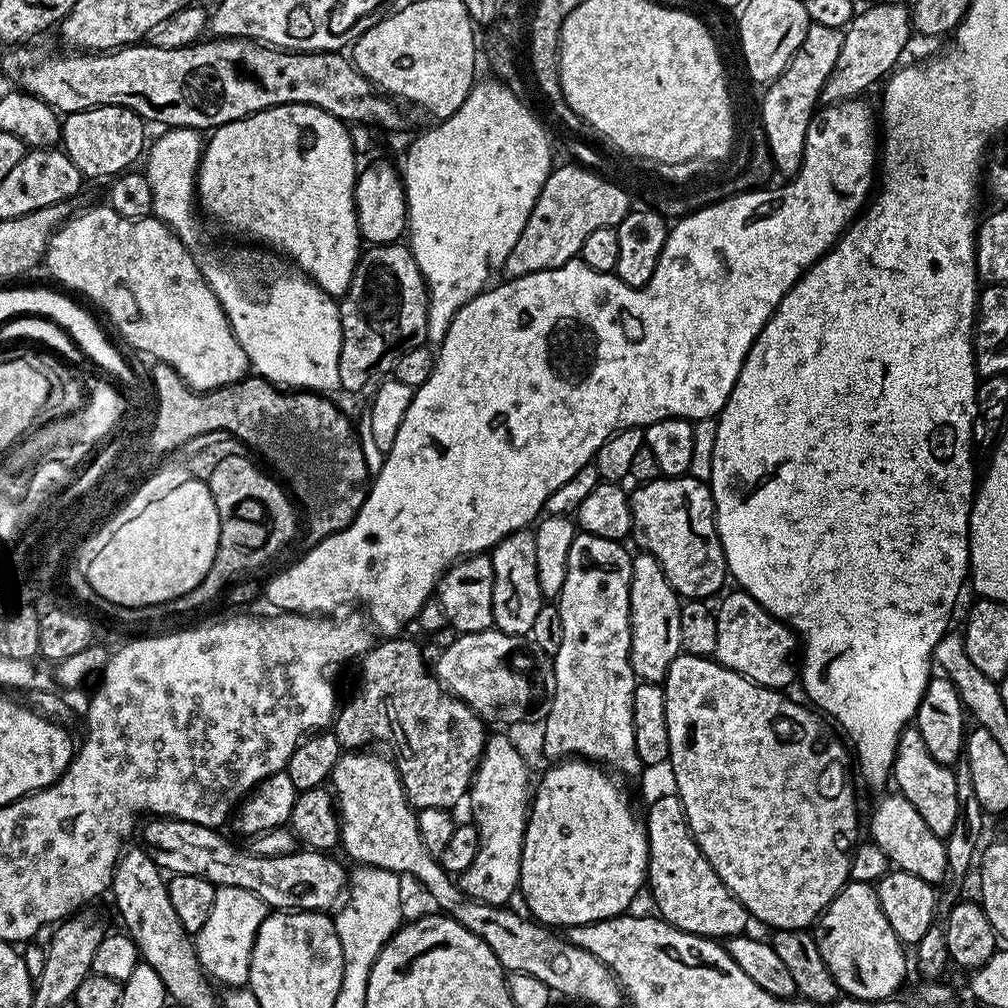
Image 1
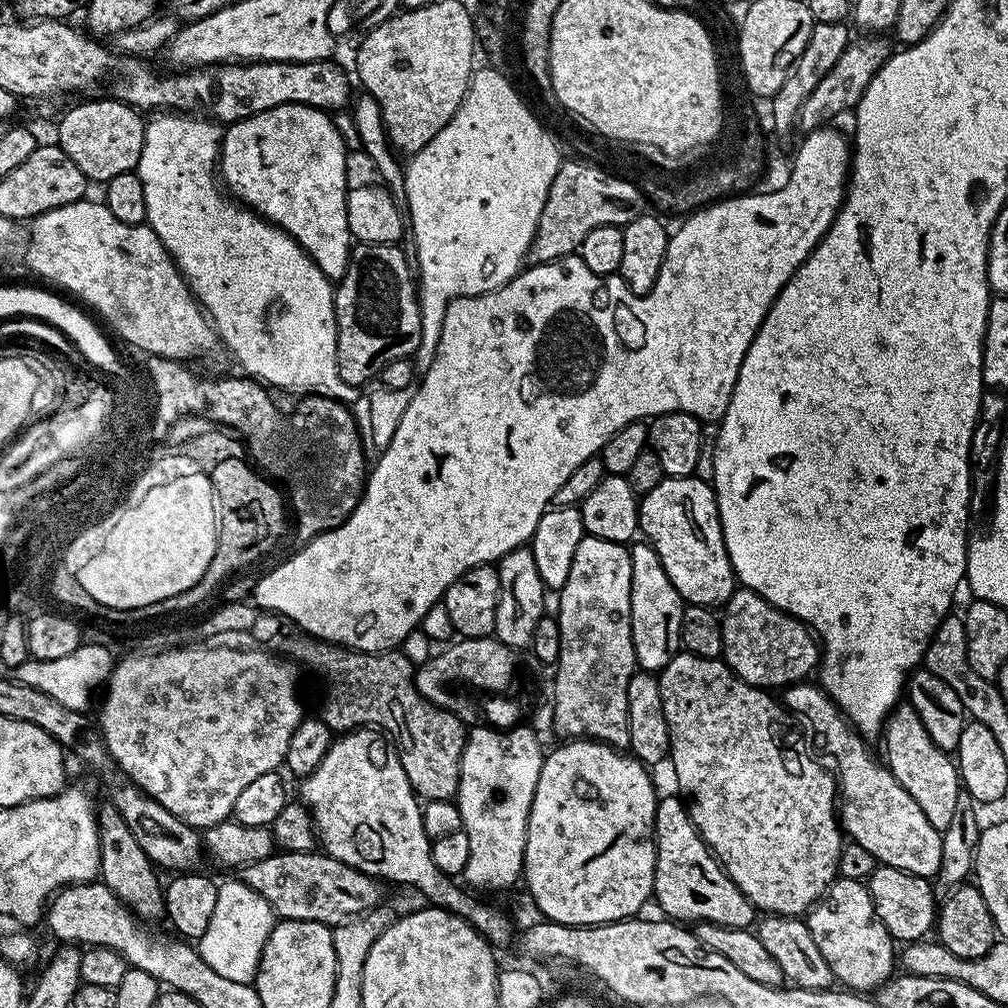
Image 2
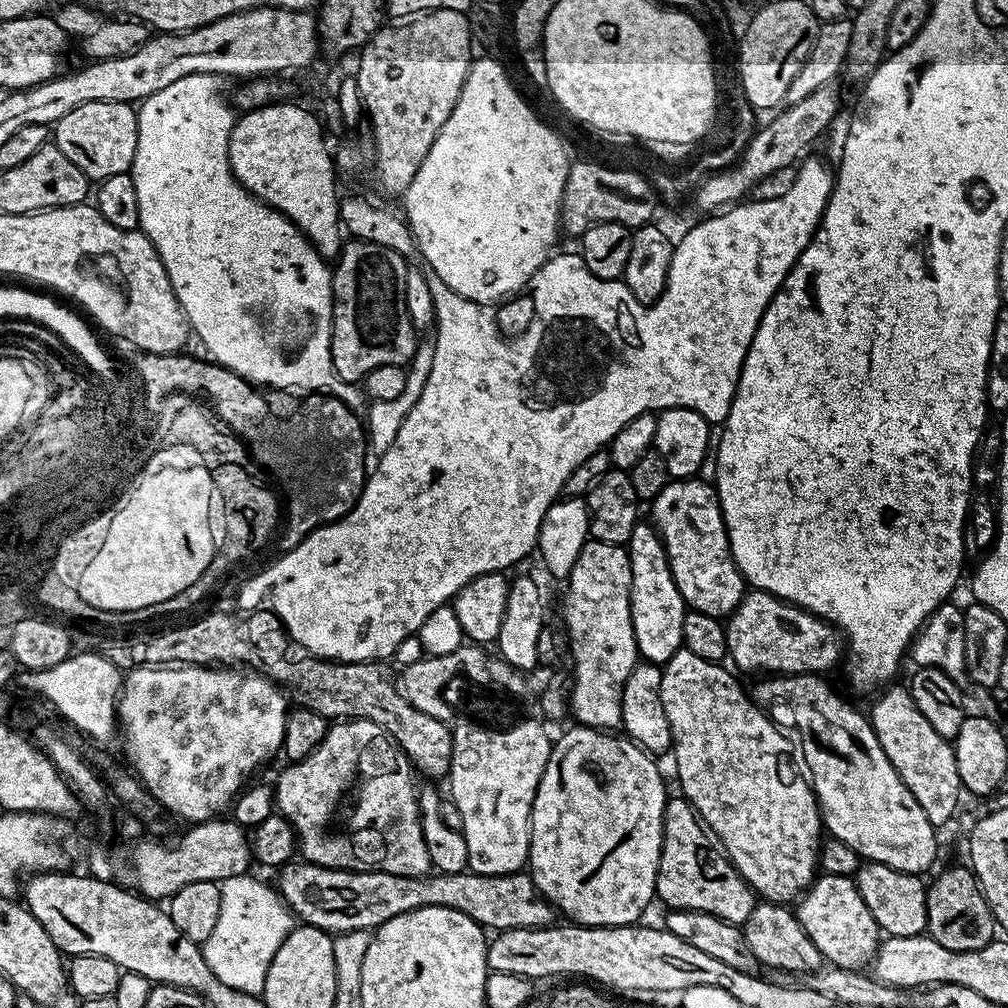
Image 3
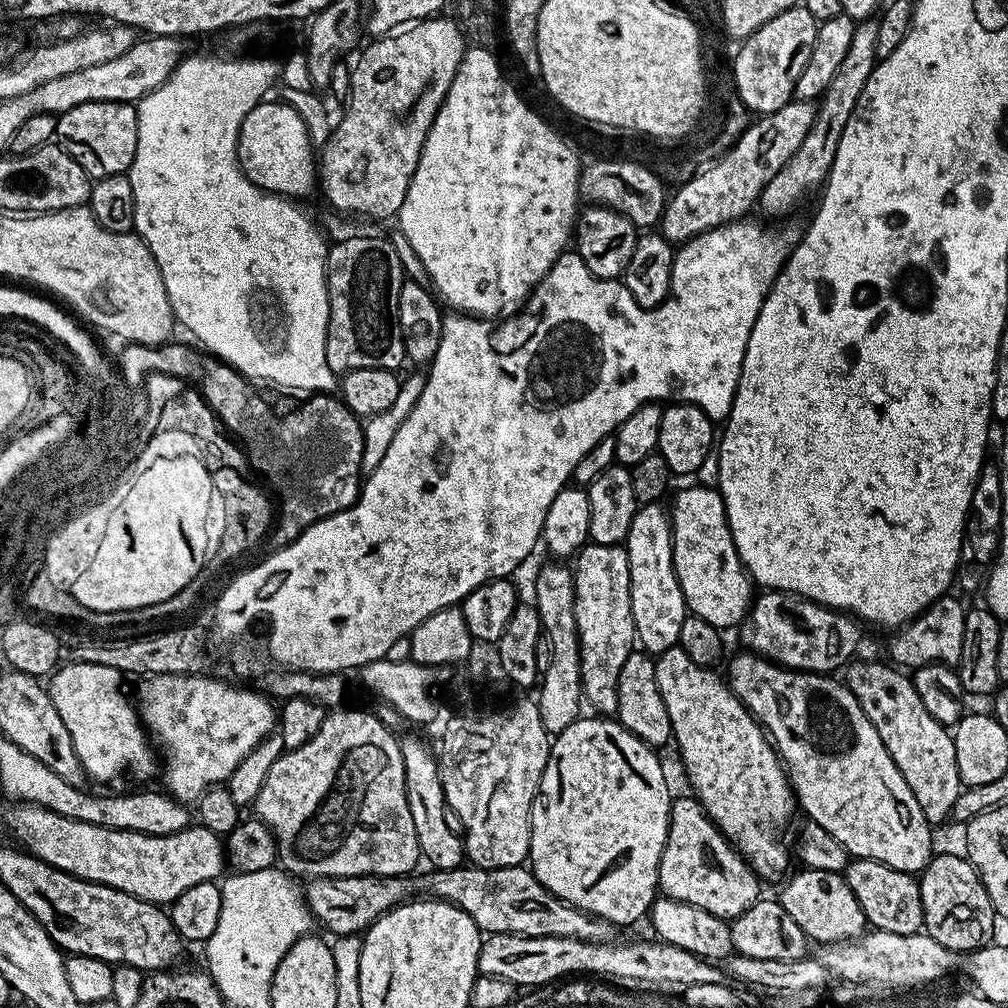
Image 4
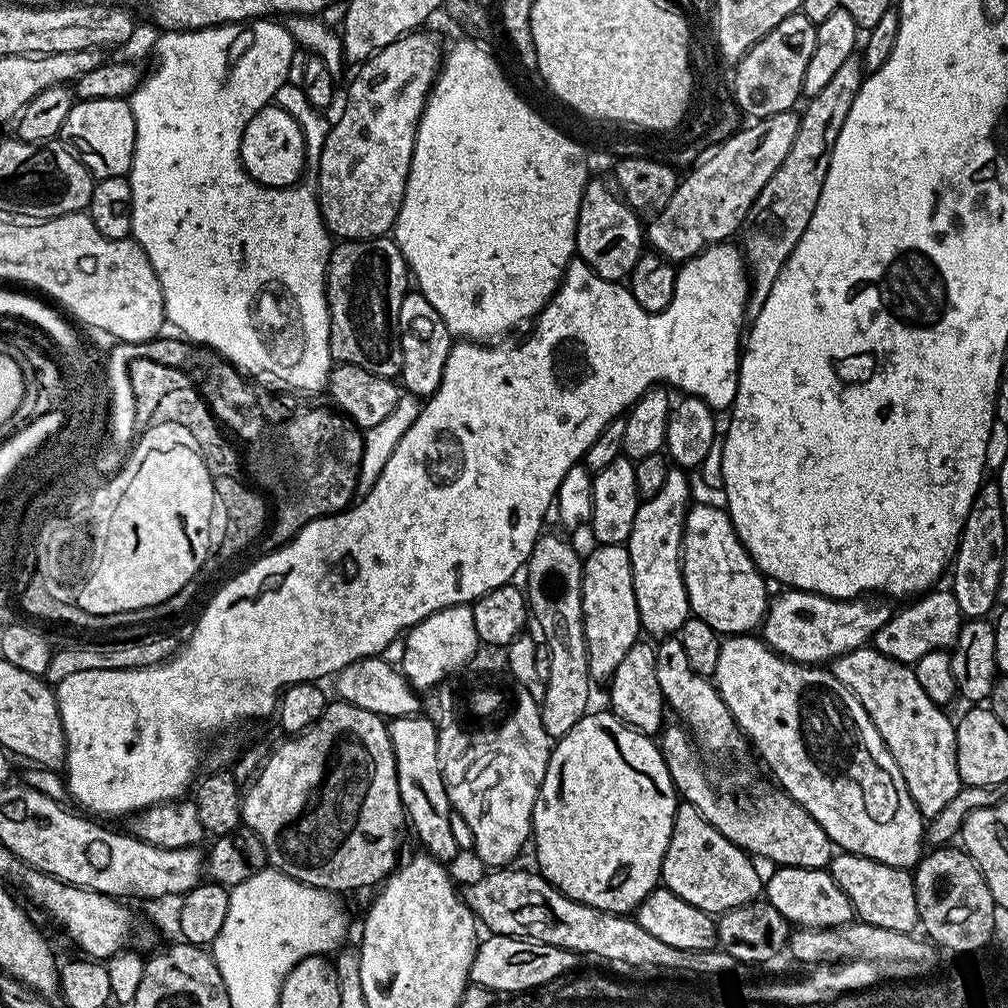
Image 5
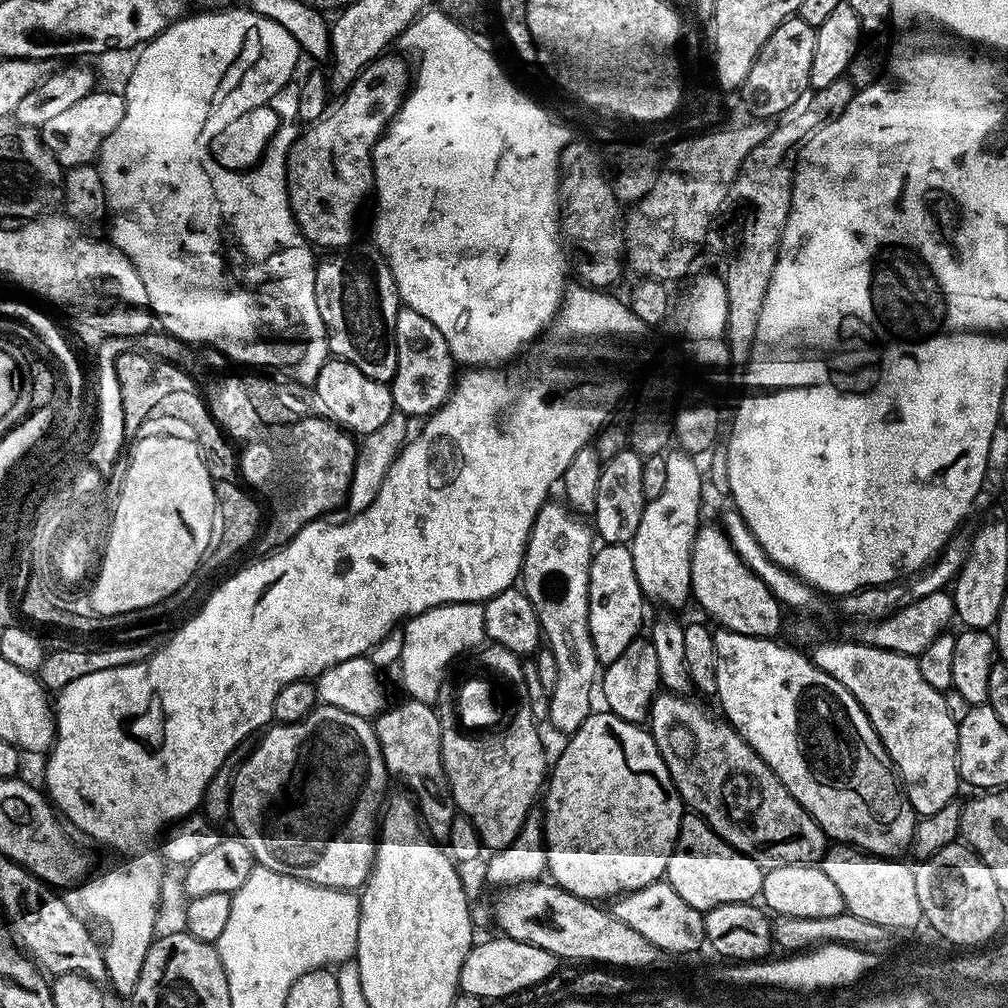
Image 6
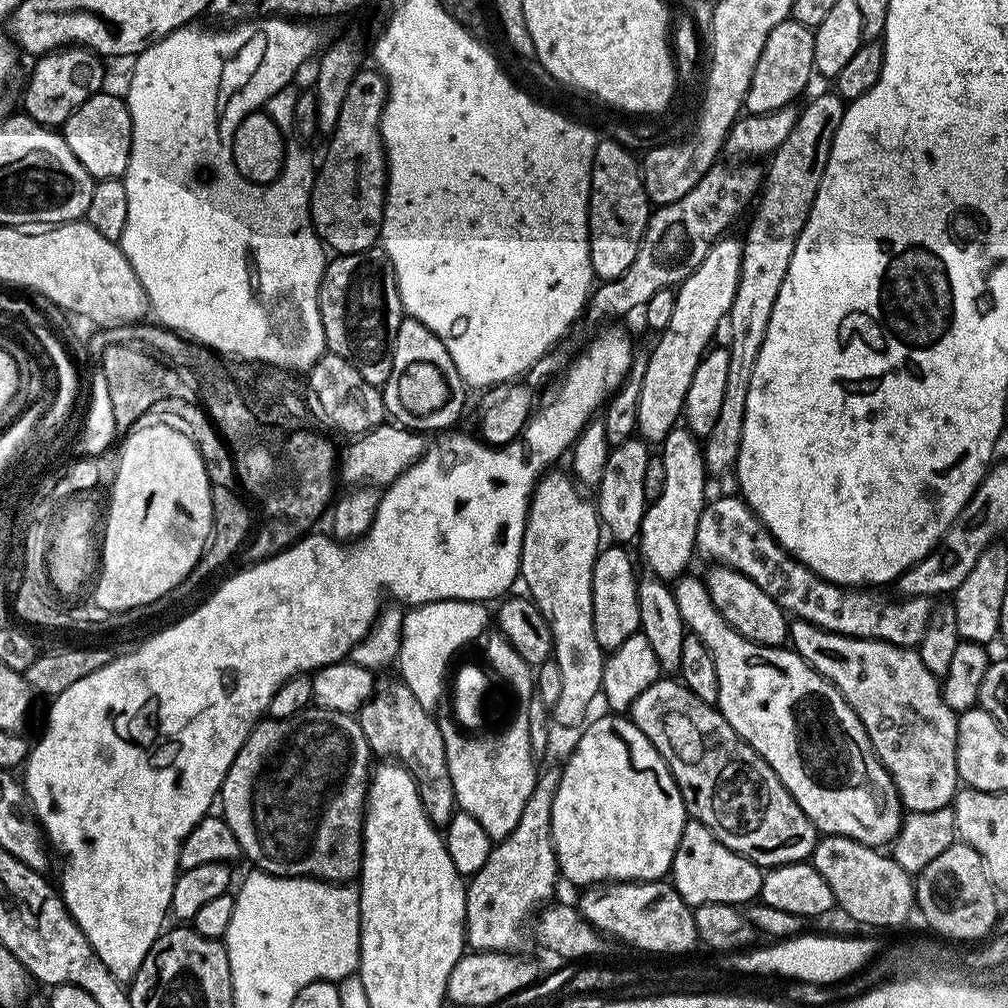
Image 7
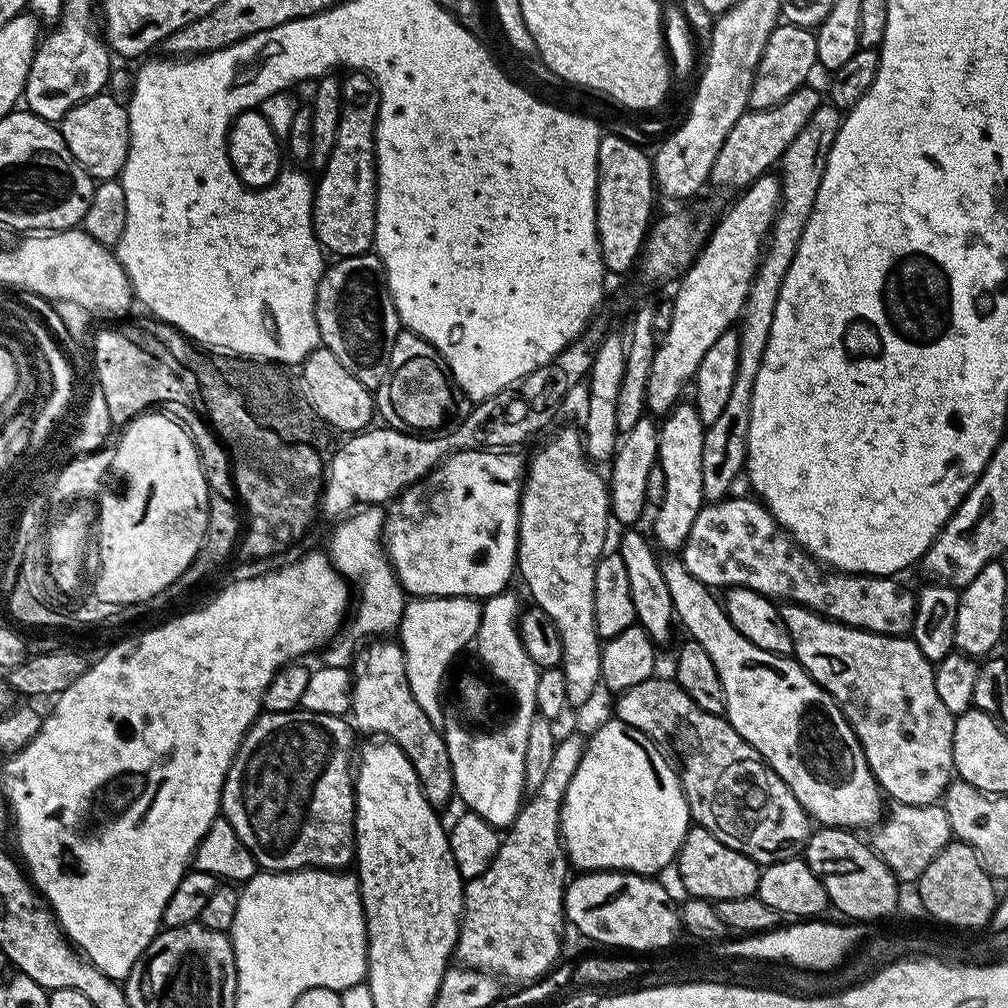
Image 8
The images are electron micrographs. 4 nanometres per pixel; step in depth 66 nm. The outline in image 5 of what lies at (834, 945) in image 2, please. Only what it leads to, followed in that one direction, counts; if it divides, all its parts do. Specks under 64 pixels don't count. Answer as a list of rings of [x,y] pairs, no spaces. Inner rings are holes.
[[[783,866],[777,867],[775,871],[776,873],[769,880],[767,877],[766,880],[766,900],[788,920],[790,925],[801,928],[838,928],[853,919],[850,898],[846,898],[838,882],[834,882],[831,871],[822,868],[785,868]]]

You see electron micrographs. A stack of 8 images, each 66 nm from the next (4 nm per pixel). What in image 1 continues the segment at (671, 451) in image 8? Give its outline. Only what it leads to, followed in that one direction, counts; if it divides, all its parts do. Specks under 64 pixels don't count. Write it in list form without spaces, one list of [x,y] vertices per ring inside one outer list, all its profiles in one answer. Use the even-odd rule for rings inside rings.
[[[647,554],[632,556],[632,585],[630,590],[630,616],[632,637],[630,638],[630,666],[637,681],[660,684],[670,670],[670,662],[681,655],[678,638],[678,614],[682,603],[664,577],[662,566]]]

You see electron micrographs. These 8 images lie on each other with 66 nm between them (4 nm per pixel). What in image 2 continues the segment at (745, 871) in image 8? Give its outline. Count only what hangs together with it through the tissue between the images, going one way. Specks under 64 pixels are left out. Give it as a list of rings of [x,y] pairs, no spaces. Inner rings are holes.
[[[661,795],[657,799],[654,830],[656,831],[656,877],[652,883],[652,890],[654,900],[660,903],[660,908],[664,911],[661,913],[673,922],[692,920],[691,922],[720,924],[724,928],[751,929],[757,919],[758,909],[744,897],[742,890],[738,890],[738,886],[734,886],[732,879],[726,875],[720,861],[708,849],[708,843],[701,838],[700,831],[693,826],[688,816],[688,805],[679,795]]]

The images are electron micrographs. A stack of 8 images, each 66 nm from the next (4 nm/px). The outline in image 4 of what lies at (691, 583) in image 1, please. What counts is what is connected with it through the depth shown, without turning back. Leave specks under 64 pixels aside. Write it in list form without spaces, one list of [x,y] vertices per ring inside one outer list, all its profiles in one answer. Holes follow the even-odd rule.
[[[697,482],[692,486],[682,489],[676,497],[673,495],[672,508],[670,504],[672,553],[678,586],[691,615],[706,618],[710,626],[721,630],[735,629],[744,621],[744,615],[752,606],[754,584],[734,546],[726,506],[719,491]]]

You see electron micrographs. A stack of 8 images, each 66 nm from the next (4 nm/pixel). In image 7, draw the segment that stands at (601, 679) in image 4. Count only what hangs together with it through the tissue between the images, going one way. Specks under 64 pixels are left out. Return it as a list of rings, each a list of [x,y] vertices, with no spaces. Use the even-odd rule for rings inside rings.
[[[601,547],[592,571],[592,617],[594,618],[594,638],[605,653],[613,652],[626,638],[640,631],[640,599],[638,598],[638,575],[632,569],[632,556],[627,547]]]

